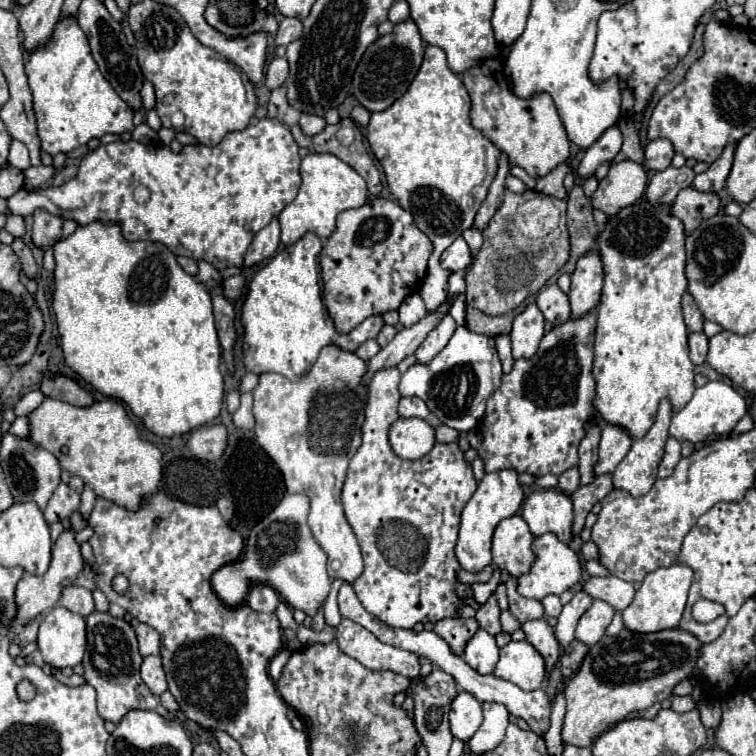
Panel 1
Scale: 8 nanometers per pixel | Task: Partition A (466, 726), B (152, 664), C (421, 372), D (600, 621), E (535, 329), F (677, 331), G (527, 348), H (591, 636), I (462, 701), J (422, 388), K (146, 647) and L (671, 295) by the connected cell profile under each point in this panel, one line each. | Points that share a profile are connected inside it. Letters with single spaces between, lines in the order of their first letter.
A I
B
C J
D H
E G
F L
K

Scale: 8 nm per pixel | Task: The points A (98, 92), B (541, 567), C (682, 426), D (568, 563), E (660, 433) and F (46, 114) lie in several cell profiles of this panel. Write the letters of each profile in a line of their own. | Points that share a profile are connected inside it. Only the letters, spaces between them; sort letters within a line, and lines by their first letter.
A F
B D
C
E

